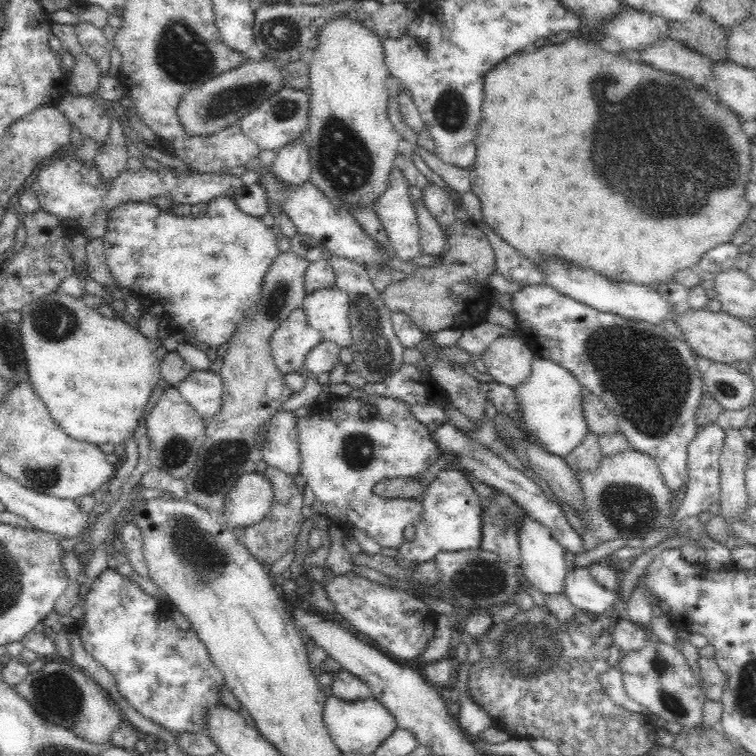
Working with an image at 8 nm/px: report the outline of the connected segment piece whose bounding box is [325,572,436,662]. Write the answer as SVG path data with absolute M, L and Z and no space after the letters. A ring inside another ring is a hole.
M352 572L352 588L334 588L334 586L338 584L328 586L325 591L334 604L336 612L350 622L358 632L366 635L369 642L374 642L376 647L382 649L396 661L406 660L408 662L408 660L419 658L418 656L428 647L428 643L435 638L436 612L430 609L420 597L414 597L400 589L368 580L354 572Z

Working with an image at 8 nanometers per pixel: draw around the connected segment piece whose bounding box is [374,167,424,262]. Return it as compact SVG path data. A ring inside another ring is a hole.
M393 167L388 188L374 206L378 206L377 216L395 249L395 255L401 261L413 262L424 251L420 244L417 216L410 203L409 186L400 169Z

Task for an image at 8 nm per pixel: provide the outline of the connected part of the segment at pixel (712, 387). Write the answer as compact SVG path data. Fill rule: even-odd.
M712 362L702 373L701 380L706 393L724 411L739 411L746 408L754 396L754 384L748 374L740 372L735 366Z

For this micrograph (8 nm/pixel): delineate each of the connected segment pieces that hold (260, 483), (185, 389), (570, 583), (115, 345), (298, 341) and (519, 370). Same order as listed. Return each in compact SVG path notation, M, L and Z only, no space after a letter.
M262 472L240 476L228 491L222 516L230 526L250 526L260 522L271 509L273 488Z
M210 369L193 370L175 386L182 398L203 418L212 418L223 402L223 380Z
M588 567L569 568L564 579L564 590L578 612L616 617L612 606L616 602L617 590L608 590L594 581Z
M63 291L36 299L21 310L21 342L29 380L54 422L70 438L95 445L107 442L115 446L131 439L144 419L146 404L161 380L161 360L156 357L156 343L140 334L136 327L116 317L106 318L94 309L81 298Z
M303 307L295 308L272 334L270 352L274 364L284 375L298 373L308 352L323 340L322 334L308 325Z
M518 331L517 334L519 335L516 338L496 338L479 356L486 367L485 372L492 376L494 382L508 385L513 389L528 380L531 373L531 360L534 356L532 349L524 341L522 335Z

